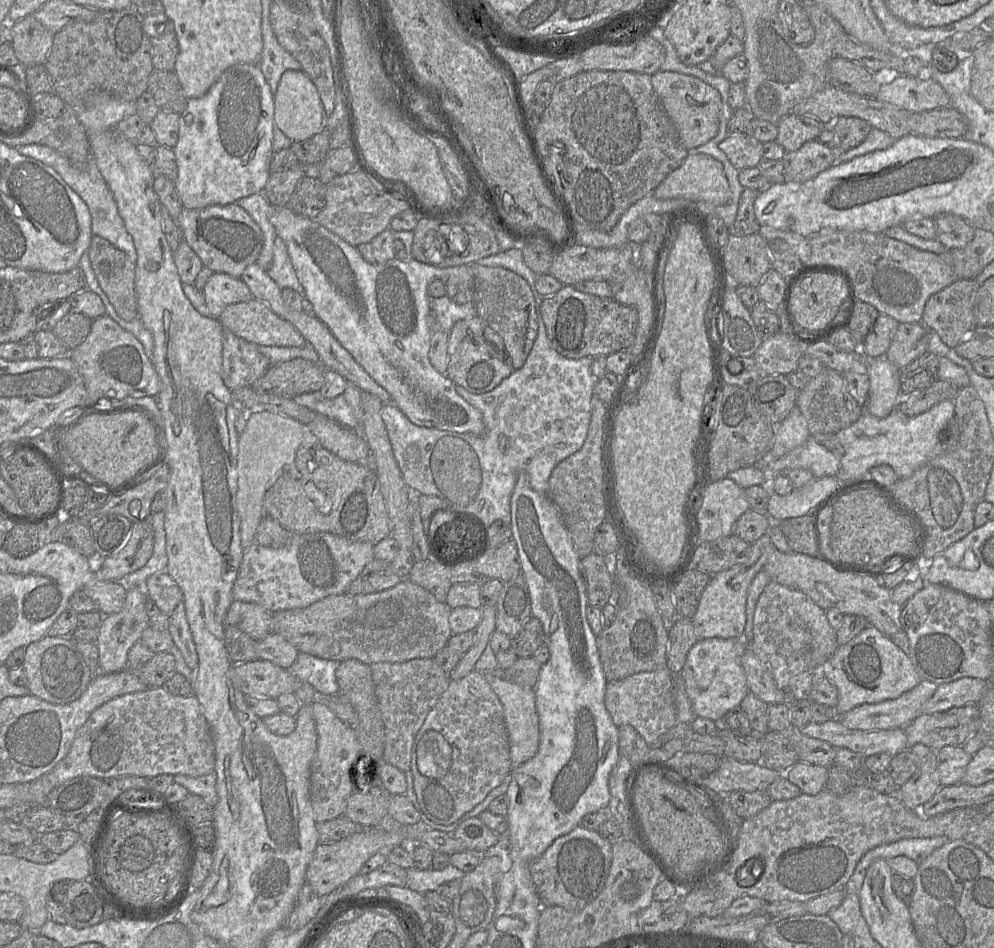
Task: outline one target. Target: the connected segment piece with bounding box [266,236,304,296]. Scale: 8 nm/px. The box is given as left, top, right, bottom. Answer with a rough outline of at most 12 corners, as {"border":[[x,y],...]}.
{"border":[[278,236],[266,272],[281,289],[304,296],[286,244]]}

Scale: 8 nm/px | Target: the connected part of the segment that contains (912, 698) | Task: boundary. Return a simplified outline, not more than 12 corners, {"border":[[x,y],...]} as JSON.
{"border":[[922,680],[893,700],[835,716],[857,730],[905,729],[938,685]]}

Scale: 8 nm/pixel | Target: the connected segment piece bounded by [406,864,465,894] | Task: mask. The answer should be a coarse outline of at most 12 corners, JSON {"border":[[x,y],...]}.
{"border":[[448,864],[442,870],[406,869],[407,887],[419,893],[461,880],[464,872]]}

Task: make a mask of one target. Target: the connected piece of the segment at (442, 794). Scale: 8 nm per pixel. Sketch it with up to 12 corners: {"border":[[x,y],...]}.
{"border":[[474,669],[413,743],[425,816],[448,825],[512,772],[503,706]]}

